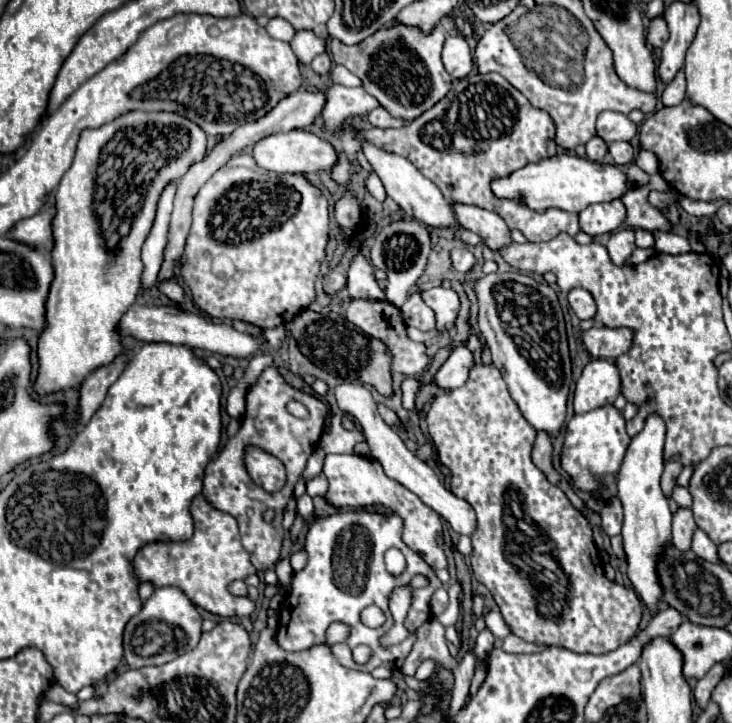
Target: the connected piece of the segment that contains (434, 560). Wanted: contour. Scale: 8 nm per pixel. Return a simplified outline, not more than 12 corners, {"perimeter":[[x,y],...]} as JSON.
{"perimeter":[[326,455],[338,509],[386,505],[404,543],[446,569],[440,515],[372,457]]}

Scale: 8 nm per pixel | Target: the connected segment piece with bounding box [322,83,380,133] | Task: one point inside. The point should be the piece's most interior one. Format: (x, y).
(342, 103)

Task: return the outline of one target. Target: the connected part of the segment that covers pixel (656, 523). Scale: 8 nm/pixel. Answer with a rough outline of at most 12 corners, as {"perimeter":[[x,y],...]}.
{"perimeter":[[650,413],[618,471],[628,577],[660,603],[656,555],[672,513],[660,487],[666,423]]}

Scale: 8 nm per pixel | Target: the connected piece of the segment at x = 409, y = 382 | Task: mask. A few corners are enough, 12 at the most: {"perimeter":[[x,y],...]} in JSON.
{"perimeter":[[414,377],[402,383],[404,409],[414,411],[418,385]]}

